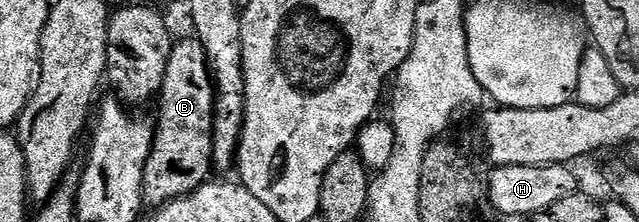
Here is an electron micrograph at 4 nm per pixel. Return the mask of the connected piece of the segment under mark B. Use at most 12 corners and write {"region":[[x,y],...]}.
{"region":[[177,39],[158,93],[144,202],[201,188],[212,163],[212,73]]}

